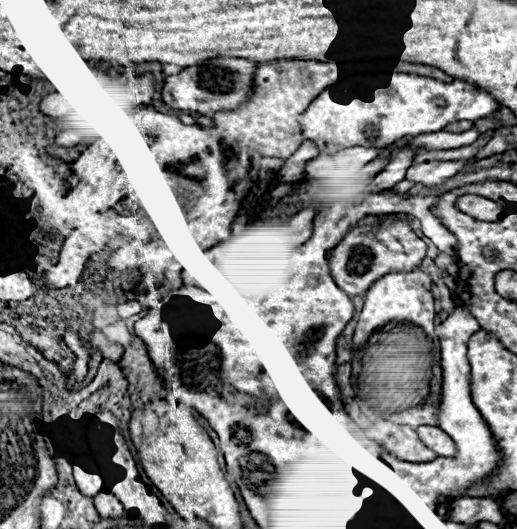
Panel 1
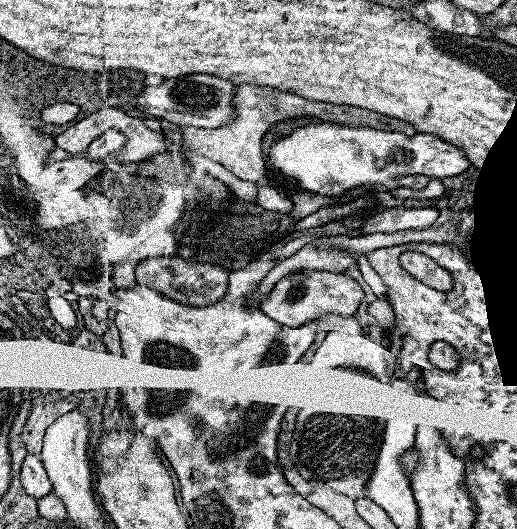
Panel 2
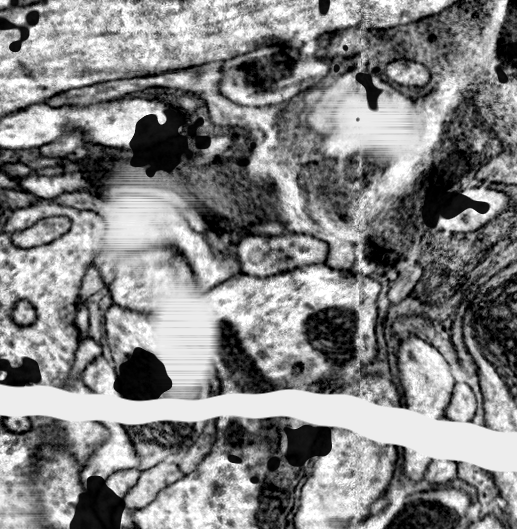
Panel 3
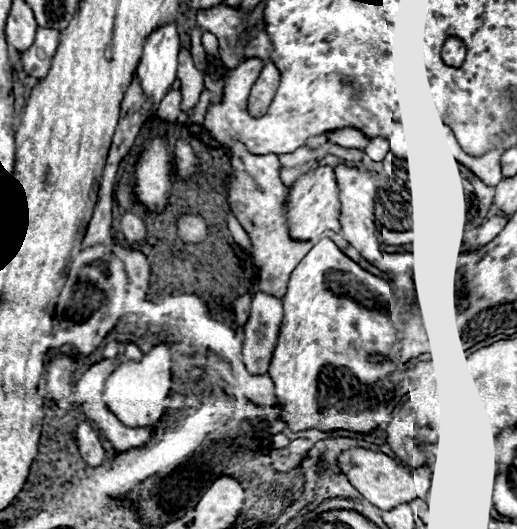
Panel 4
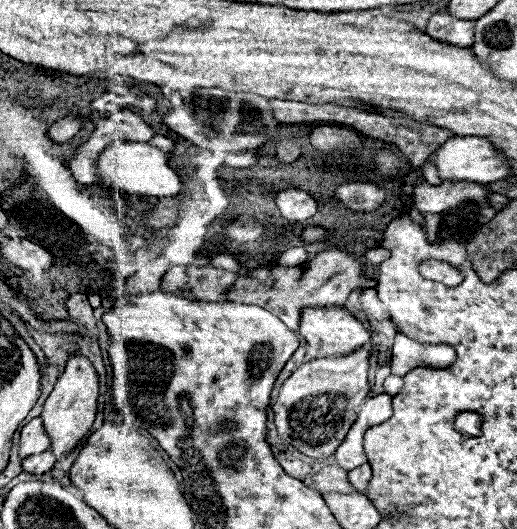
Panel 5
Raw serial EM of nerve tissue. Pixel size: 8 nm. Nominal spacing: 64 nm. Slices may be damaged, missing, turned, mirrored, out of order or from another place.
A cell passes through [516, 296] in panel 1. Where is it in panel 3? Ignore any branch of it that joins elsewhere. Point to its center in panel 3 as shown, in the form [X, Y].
[23, 310]

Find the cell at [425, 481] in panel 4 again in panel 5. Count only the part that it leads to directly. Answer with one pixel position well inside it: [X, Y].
[41, 464]

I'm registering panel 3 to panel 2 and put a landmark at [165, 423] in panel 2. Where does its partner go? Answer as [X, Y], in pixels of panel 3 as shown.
[332, 364]

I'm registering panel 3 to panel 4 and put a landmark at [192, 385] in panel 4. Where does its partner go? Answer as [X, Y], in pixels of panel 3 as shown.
[339, 183]

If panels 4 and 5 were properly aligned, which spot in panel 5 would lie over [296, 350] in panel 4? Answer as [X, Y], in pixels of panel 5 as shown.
[185, 323]

